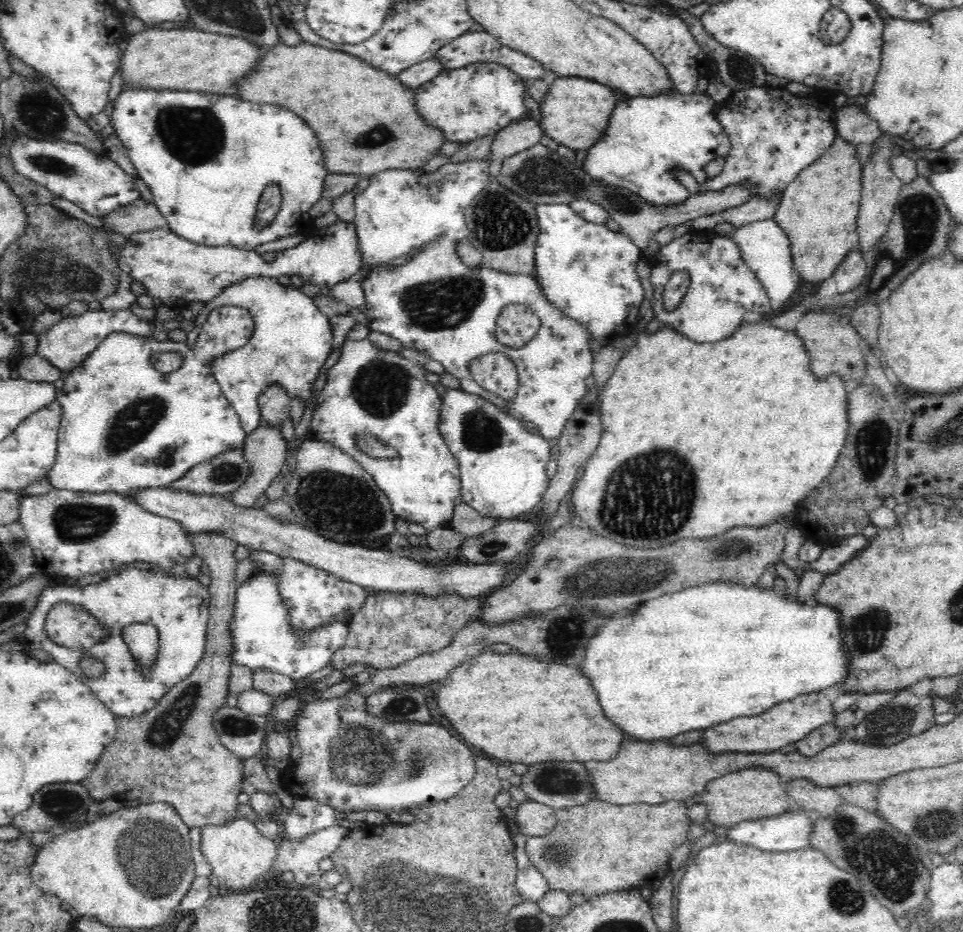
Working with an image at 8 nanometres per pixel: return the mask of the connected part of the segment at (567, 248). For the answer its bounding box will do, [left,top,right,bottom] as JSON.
[534,204,644,345]

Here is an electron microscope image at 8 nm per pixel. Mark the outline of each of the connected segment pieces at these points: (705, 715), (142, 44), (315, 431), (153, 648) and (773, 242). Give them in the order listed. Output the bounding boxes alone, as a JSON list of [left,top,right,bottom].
[[584,581,850,742],[120,28,260,94],[307,338,461,530],[122,624,158,672],[732,219,801,310]]

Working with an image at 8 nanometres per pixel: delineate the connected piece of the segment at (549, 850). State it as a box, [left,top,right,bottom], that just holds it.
[525,798,692,898]

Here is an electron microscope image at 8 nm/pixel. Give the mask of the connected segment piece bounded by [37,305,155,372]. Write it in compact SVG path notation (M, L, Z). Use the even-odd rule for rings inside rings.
M93 305L83 314L62 317L60 322L42 331L38 335L37 354L60 371L69 372L78 368L78 364L82 364L111 332L126 332L146 339L155 339L153 324L134 315L130 309L104 311L99 305Z

